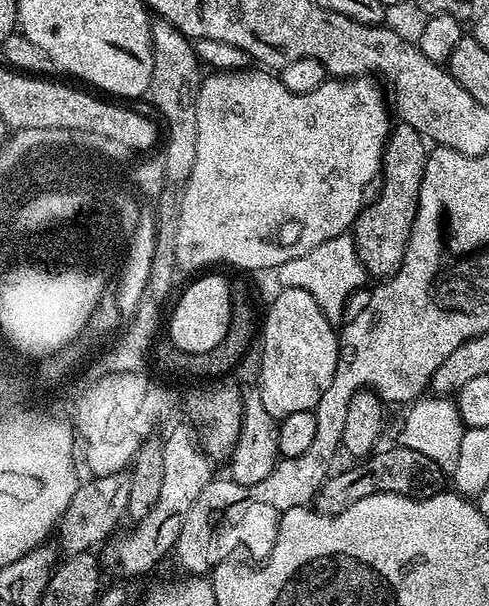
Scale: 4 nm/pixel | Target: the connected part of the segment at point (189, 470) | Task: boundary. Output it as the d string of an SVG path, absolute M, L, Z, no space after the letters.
M176 428L170 436L162 439L162 445L164 479L154 508L145 517L137 520L127 535L119 534L105 548L108 558L118 559L118 571L122 575L146 575L165 555L169 556L173 552L184 529L184 521L192 509L192 501L200 497L200 489L204 489L204 485L208 485L212 478L212 460L196 442L195 436L194 439L190 436L188 428Z

